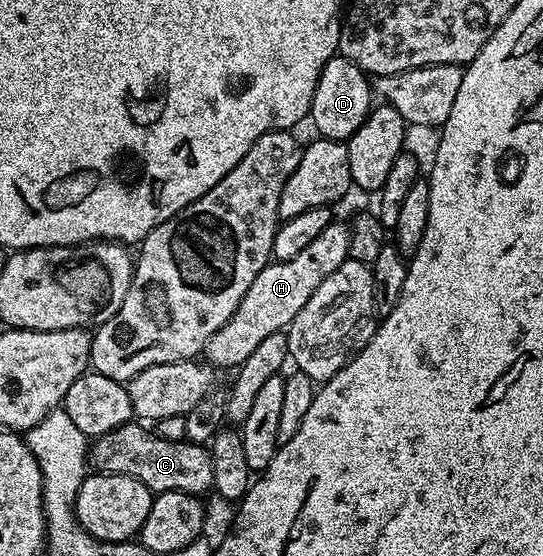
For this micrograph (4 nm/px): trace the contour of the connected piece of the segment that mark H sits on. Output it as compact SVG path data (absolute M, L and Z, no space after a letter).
M330 223L326 230L322 230L322 234L318 234L318 238L314 238L314 242L310 242L310 246L306 246L306 250L294 254L294 258L268 263L258 278L250 282L250 290L246 290L242 302L238 302L238 310L234 310L230 322L226 322L226 326L222 326L222 330L210 338L206 349L207 363L220 370L239 369L240 364L246 362L250 354L254 354L255 348L264 339L270 338L270 334L284 332L298 310L310 302L310 294L314 294L314 290L318 290L318 286L322 286L322 282L330 278L330 274L334 274L334 270L338 270L338 266L342 266L348 259L348 230L347 223Z

